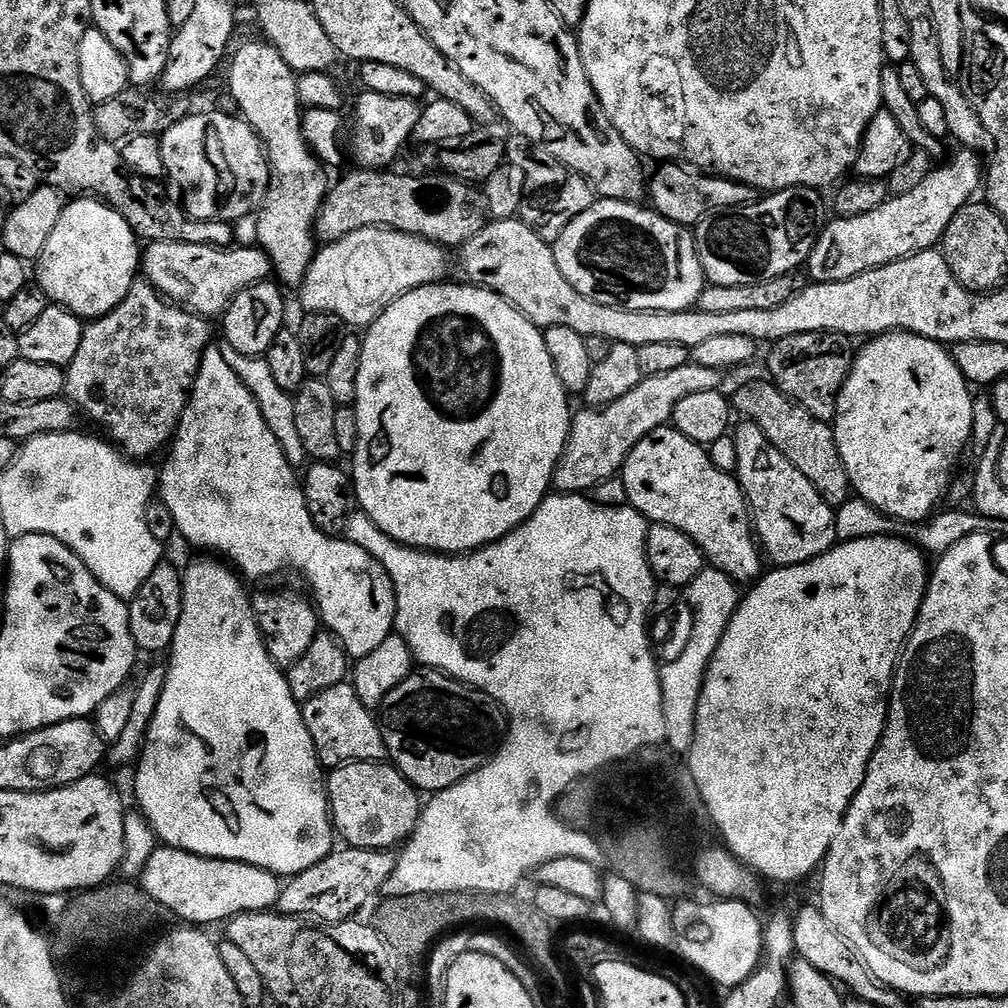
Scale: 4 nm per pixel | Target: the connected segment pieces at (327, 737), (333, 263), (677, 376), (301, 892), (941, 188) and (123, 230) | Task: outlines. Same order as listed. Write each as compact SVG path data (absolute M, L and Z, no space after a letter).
M351 683L330 686L330 690L322 690L322 694L311 696L309 700L303 701L302 711L306 730L310 730L310 738L316 747L316 756L325 769L339 768L340 765L349 762L380 762L385 759L384 739L380 733L377 717L373 709L362 704Z
M363 228L333 244L324 244L312 259L306 278L298 286L300 304L305 313L329 312L338 314L344 323L356 330L367 329L399 296L413 292L423 284L434 284L445 279L449 253L443 247L421 236L395 232L392 228Z
M689 362L670 374L644 377L634 390L630 390L630 394L626 394L626 398L618 398L618 402L603 410L577 411L572 417L564 453L552 476L555 491L560 494L588 494L591 488L606 483L615 472L617 475L623 469L630 450L634 450L646 434L665 427L671 421L674 406L678 406L682 398L690 398L690 394L699 392L717 391L721 387L720 376L719 368L703 368Z
M344 846L341 849L341 852L340 849L333 850L322 862L310 866L310 870L302 870L281 887L278 901L279 915L303 916L326 924L343 924L351 921L355 917L352 915L362 911L376 895L379 897L383 893L384 883L396 869L397 853L392 850L353 848L351 846Z
M967 150L957 153L952 164L929 172L926 182L910 190L910 194L893 196L878 206L878 210L870 210L870 214L829 219L806 265L811 279L818 284L842 282L872 268L904 260L915 252L935 249L943 241L946 226L950 226L954 214L969 204L979 188L981 191L986 176L982 164L980 168L981 157L977 153Z
M76 198L65 203L57 225L54 226L39 259L40 289L47 294L53 305L67 308L81 318L104 316L130 294L130 286L137 283L142 268L142 244L130 230L126 218L118 214L109 204L95 198Z

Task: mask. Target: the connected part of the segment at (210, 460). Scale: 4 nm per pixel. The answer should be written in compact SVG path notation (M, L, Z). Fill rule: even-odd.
M210 346L202 354L196 381L188 395L188 405L184 407L176 434L170 441L164 469L161 467L158 472L159 499L170 510L178 536L196 548L205 548L208 551L205 553L226 558L245 581L268 580L288 567L305 576L312 587L310 596L320 613L323 627L343 644L344 651L353 661L360 660L393 635L396 591L390 574L374 557L366 554L362 546L318 530L314 518L310 518L304 489L298 483L297 469L284 457L278 438L274 438L270 426L266 426L266 418L262 418L254 394L250 394L242 378L230 370L224 348L216 347Z

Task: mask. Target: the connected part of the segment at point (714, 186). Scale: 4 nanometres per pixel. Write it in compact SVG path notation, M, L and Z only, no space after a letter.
M664 162L657 168L660 169L653 176L651 173L647 181L646 196L649 201L652 199L651 207L659 216L675 224L695 226L709 212L738 208L753 203L758 196L757 189L739 184L736 180L725 180L723 176L715 174L693 174L687 167L676 162Z

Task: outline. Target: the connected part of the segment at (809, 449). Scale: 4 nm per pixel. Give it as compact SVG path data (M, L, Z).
M771 382L748 384L745 388L738 389L736 400L734 396L734 408L741 417L753 420L762 434L770 438L772 445L782 450L782 454L790 458L792 465L802 470L806 478L810 478L825 502L839 506L850 499L852 483L836 445L836 434L831 423L811 416L801 404L794 403Z

